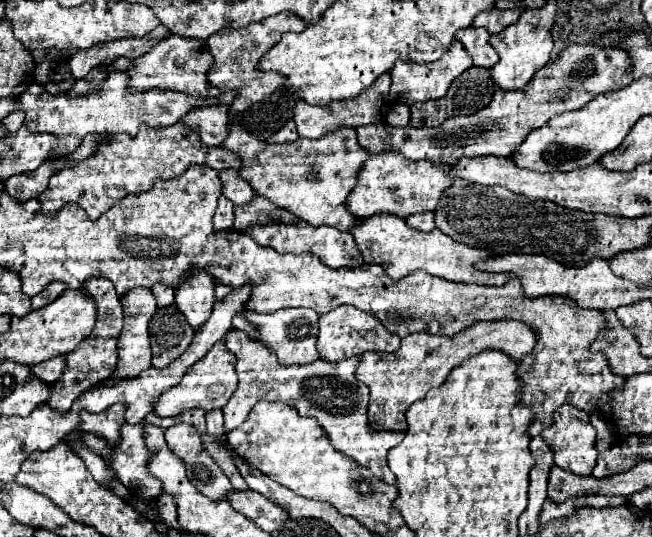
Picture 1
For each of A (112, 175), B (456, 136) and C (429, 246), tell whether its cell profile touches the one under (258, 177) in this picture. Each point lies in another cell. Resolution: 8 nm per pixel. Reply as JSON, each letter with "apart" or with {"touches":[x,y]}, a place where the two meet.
{"A":{"touches":[238,155]},"B":{"touches":[358,144]},"C":{"touches":[354,224]}}

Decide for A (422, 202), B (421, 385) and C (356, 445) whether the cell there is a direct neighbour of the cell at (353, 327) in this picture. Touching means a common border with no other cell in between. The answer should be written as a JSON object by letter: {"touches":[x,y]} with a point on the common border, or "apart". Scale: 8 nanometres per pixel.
{"A":"apart","B":{"touches":[383,351]},"C":{"touches":[338,360]}}

